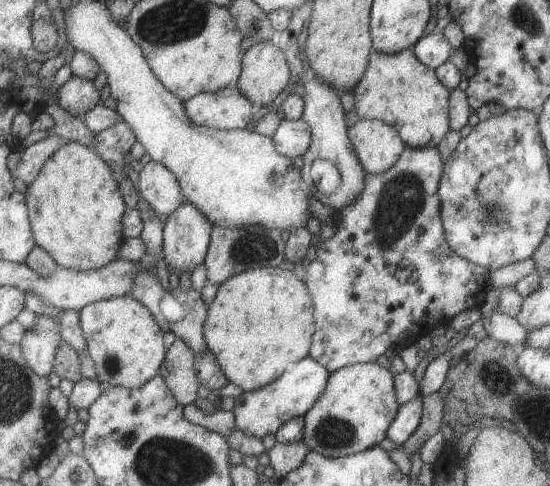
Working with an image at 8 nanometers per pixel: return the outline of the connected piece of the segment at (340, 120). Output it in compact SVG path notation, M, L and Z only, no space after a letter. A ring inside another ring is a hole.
M308 71L308 75L299 85L299 92L302 98L302 115L300 119L308 125L308 133L310 133L310 145L306 147L306 151L302 153L302 168L299 169L303 184L306 185L309 196L317 200L323 206L338 210L346 205L350 205L350 201L354 201L354 197L360 193L362 189L362 177L364 171L358 163L358 159L353 151L352 145L347 137L347 128L345 121L345 112L339 101L340 94L336 92L334 87L330 87L328 83L324 83L315 72ZM315 159L326 160L330 162L340 175L340 183L330 195L322 195L314 186L309 177L309 170Z

